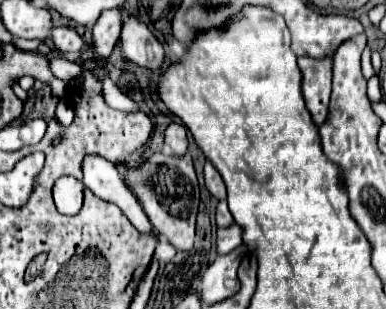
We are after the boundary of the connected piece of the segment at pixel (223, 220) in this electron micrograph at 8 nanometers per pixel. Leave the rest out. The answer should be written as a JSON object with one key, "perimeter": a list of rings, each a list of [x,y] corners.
{"perimeter":[[[219,201],[217,211],[215,211],[215,223],[217,223],[217,227],[229,227],[231,221],[233,221],[233,217],[231,217],[231,213],[227,209],[227,201]]]}

